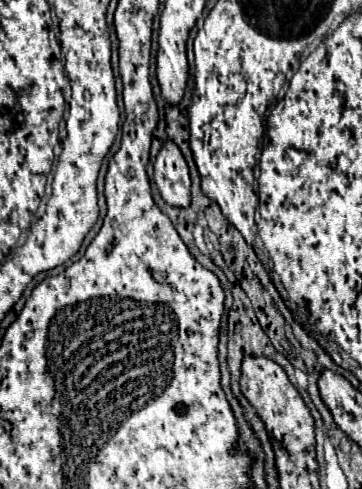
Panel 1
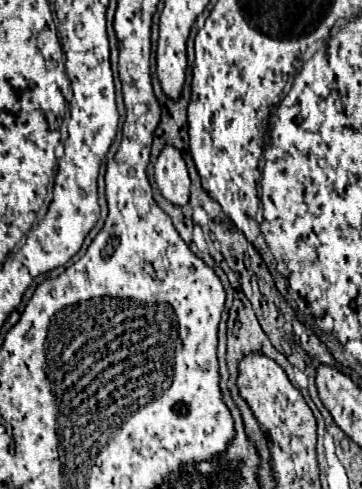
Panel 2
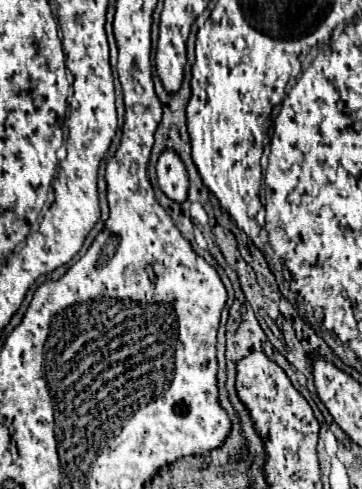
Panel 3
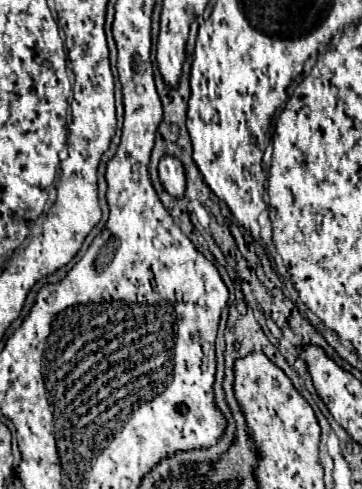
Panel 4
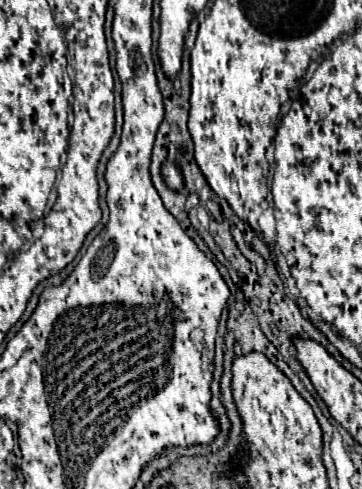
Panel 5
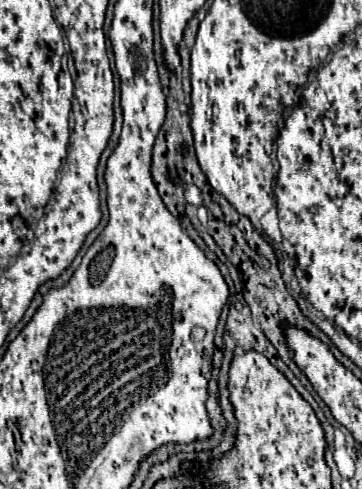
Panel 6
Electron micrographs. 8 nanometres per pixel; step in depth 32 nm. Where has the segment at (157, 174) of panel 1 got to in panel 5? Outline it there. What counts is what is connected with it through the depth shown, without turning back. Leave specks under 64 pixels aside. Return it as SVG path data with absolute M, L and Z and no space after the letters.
M166 162L166 164L162 166L162 172L164 172L164 178L166 178L166 182L168 182L168 186L170 186L172 190L180 190L180 188L184 186L182 172L180 172L180 168L178 168L176 164Z

